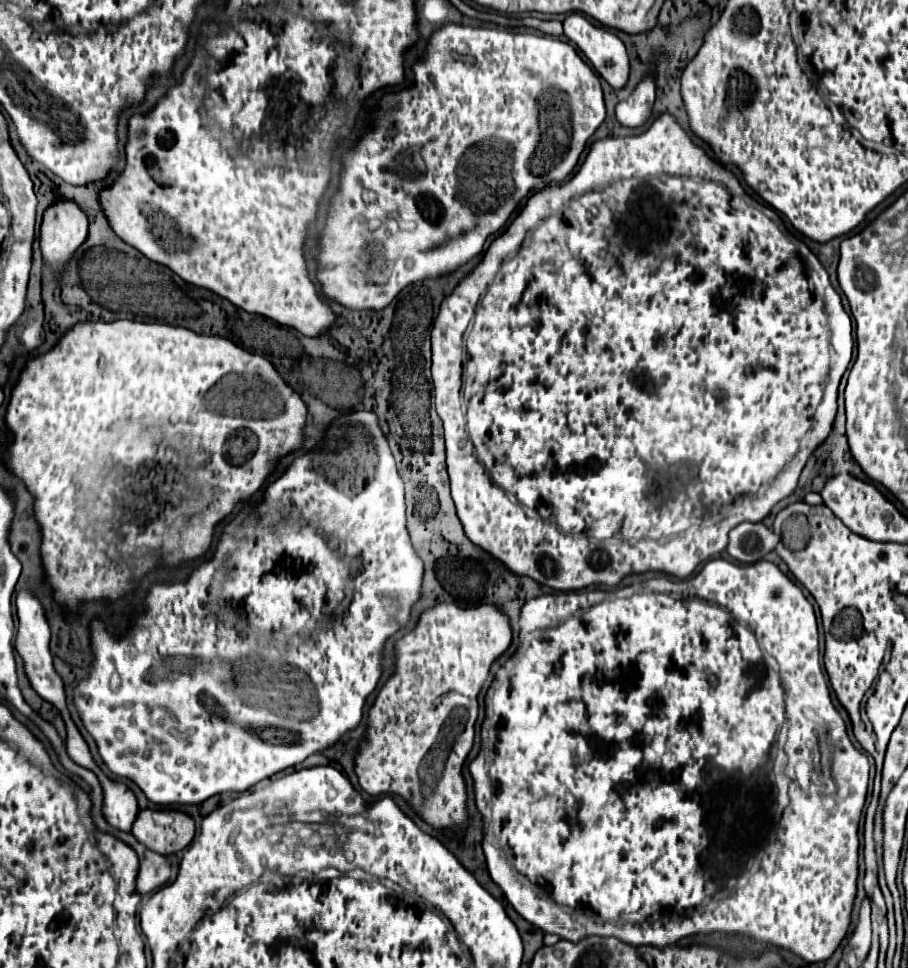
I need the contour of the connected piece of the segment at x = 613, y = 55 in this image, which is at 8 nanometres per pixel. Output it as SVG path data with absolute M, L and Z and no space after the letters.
M574 12L564 20L564 34L574 42L582 54L592 62L596 72L616 90L624 88L630 74L628 54L622 40L604 30L596 28L582 14Z

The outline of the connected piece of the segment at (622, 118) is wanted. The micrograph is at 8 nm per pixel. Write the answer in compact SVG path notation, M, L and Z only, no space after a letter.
M652 76L644 78L632 92L632 96L616 106L616 120L626 128L642 126L652 112L654 92L656 92L654 78Z

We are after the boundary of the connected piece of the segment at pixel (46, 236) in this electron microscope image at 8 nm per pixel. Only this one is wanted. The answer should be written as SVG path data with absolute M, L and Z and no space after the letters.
M60 198L46 208L40 228L40 248L44 262L52 270L62 270L88 234L88 216L76 202Z

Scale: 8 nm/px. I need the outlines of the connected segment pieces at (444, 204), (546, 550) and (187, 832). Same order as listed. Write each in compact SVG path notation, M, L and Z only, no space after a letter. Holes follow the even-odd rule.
M446 24L432 34L424 60L420 60L414 66L414 78L416 78L414 88L404 90L404 92L384 94L384 98L380 100L380 106L372 112L376 128L370 130L360 140L360 144L344 156L340 192L330 202L328 224L320 234L320 248L314 250L320 262L318 280L322 284L322 292L328 298L348 308L380 310L388 306L404 286L410 286L416 280L448 274L456 270L458 266L462 266L464 262L468 262L472 256L480 254L486 238L498 232L506 224L506 220L516 210L522 198L526 198L540 184L566 180L566 176L574 170L588 138L596 132L596 128L606 118L606 108L604 108L604 98L602 98L598 76L578 56L574 46L570 46L568 42L556 40L554 36L538 36L530 32L518 34L518 32L508 32L502 28L470 28L470 26Z
M662 114L662 116L660 116L660 118L656 118L656 120L654 120L654 124L652 124L652 126L650 126L650 128L648 128L648 130L646 130L646 132L642 132L642 134L638 134L638 136L624 136L624 138L604 138L604 140L596 140L596 142L594 142L594 144L592 144L592 146L590 146L590 152L588 152L588 156L586 156L586 160L584 160L584 163L583 163L583 164L582 164L582 166L581 166L581 168L580 168L580 169L579 169L579 170L578 170L578 171L577 171L577 172L576 172L576 173L575 173L575 174L576 174L576 175L574 175L574 176L573 176L573 177L572 177L572 178L571 178L571 179L569 179L569 180L568 180L568 181L566 181L566 183L565 183L565 184L563 184L563 185L560 185L560 186L559 186L559 187L558 187L558 186L548 186L548 187L545 187L545 188L543 188L543 189L542 189L542 190L541 190L541 191L539 191L539 192L537 192L537 193L535 193L535 194L534 194L534 195L533 195L533 196L531 196L531 197L530 197L530 198L529 198L529 200L528 200L528 201L527 201L527 204L526 204L526 205L525 205L525 206L524 206L524 208L522 208L522 209L523 209L523 210L521 210L521 211L520 211L520 213L519 213L519 214L518 214L518 217L517 217L517 218L516 218L516 219L515 219L515 220L514 220L514 221L513 221L513 223L511 223L511 225L510 225L510 226L509 226L509 228L508 228L508 229L507 229L507 230L508 230L508 231L505 231L505 233L507 233L507 234L502 234L502 235L501 235L501 236L499 236L499 237L498 237L498 239L496 239L496 240L495 240L495 241L494 241L494 242L492 242L492 244L491 244L491 245L490 245L490 248L488 248L488 250L487 250L487 251L486 251L486 252L485 252L485 253L484 253L484 255L486 255L486 256L484 256L484 257L483 257L483 258L482 258L482 260L481 260L481 261L480 261L480 263L479 263L479 264L478 264L478 265L477 265L477 266L476 266L476 267L475 267L475 268L474 268L474 269L473 269L473 270L472 270L472 272L471 272L471 273L470 273L470 274L469 274L469 275L468 275L468 276L467 276L467 277L466 277L466 278L464 278L464 279L463 279L463 280L462 280L462 281L461 281L461 282L460 282L460 283L459 283L459 284L458 284L458 286L456 286L456 288L454 288L454 292L452 292L452 294L450 294L450 296L446 296L446 298L444 298L444 302L442 302L442 306L440 306L440 314L438 314L438 318L436 318L436 322L434 322L434 326L432 326L432 331L431 331L431 334L430 334L430 336L431 336L431 351L432 351L432 365L431 365L431 374L432 374L432 382L434 382L434 400L436 400L436 410L438 410L438 416L440 416L440 418L442 418L442 422L444 422L444 440L445 440L445 448L446 448L446 465L447 465L447 472L448 472L448 474L450 474L450 484L452 484L452 498L454 498L454 502L456 502L456 512L458 512L458 518L460 518L460 522L462 522L462 526L464 526L464 532L466 532L466 536L468 536L468 538L470 538L470 540L472 540L472 542L474 542L474 544L476 544L476 546L480 546L480 548L482 548L482 550L486 550L486 552L488 552L488 554L492 554L492 556L494 556L494 558L498 558L498 560L500 560L500 562L502 562L502 564L504 564L504 566L508 566L508 570L512 570L512 572L516 572L516 574L518 574L518 576L530 576L530 578L532 578L532 580L536 580L536 582L538 582L538 584L544 584L544 586L550 586L550 588L554 588L554 590L562 590L562 592L570 592L570 590L582 590L582 588L590 588L590 586L598 586L598 584L604 584L604 586L618 586L618 584L620 584L620 582L622 582L622 580L624 580L624 578L626 578L626 576L630 576L630 574L644 574L644 572L648 572L648 570L652 570L652 572L664 572L664 574L670 574L670 576L674 576L674 578L688 578L688 576L692 576L692 574L694 574L694 570L696 570L696 568L698 568L698 566L700 566L700 564L702 564L702 562L706 562L706 560L708 560L708 558L712 558L712 556L716 556L716 554L720 554L720 552L722 552L722 550L724 550L724 548L726 548L726 546L728 546L728 532L730 532L730 530L732 530L732 528L734 528L734 526L738 526L738 524L740 524L740 522L746 522L746 520L752 520L752 518L760 518L760 520L764 520L764 518L766 518L766 516L768 516L768 514L770 514L770 510L772 510L772 508L774 508L774 504L778 504L778 502L780 502L780 500L782 500L782 498L788 498L788 496L790 496L790 494L792 494L792 492L794 492L794 490L796 490L796 486L798 486L798 478L800 478L800 472L802 472L802 468L804 468L804 464L806 464L806 462L808 462L808 458L810 458L810 456L812 456L812 452L814 452L814 450L816 450L816 448L818 448L818 446L820 446L820 444L822 444L822 442L824 442L824 440L826 440L826 438L828 438L828 434L830 434L830 432L832 432L832 426L834 426L834 418L836 418L836 413L837 413L837 408L838 408L838 405L837 405L837 397L838 397L838 387L839 387L839 384L840 384L840 381L841 381L841 378L842 378L842 376L843 376L843 374L844 374L844 372L845 372L845 371L846 371L846 370L847 370L847 368L848 368L848 365L849 365L849 363L850 363L850 361L851 361L851 358L852 358L852 318L850 318L850 314L848 314L848 312L846 312L846 310L844 310L844 306L842 306L842 298L841 298L841 296L840 296L840 294L839 294L839 293L838 293L838 292L836 292L836 290L835 290L835 289L834 289L834 288L832 288L832 284L831 284L831 282L830 282L830 277L829 277L829 274L828 274L828 272L826 272L826 269L825 269L825 268L824 268L824 266L822 266L822 264L820 264L820 260L818 260L818 258L816 258L816 256L812 256L812 254L806 254L806 256L804 256L804 254L802 254L802 252L800 252L800 250L796 250L796 246L794 246L794 244L792 244L792 242L790 242L790 240L788 240L788 238L786 238L786 236L784 236L784 234L782 234L782 230L780 230L780 228L778 228L778 226L776 226L776 224L774 224L774 222L772 222L772 220L770 220L770 218L768 218L768 216L766 216L766 214L764 214L764 212L762 212L762 210L758 210L758 208L754 208L754 206L750 206L750 204L748 204L748 206L719 206L719 203L720 203L720 205L724 205L724 204L725 204L725 205L726 205L726 202L744 202L744 198L740 198L740 196L742 196L742 195L744 195L744 192L745 192L745 191L744 191L744 189L743 189L743 188L742 188L742 186L741 186L741 183L740 183L740 179L739 179L739 178L738 178L738 177L737 177L737 175L736 175L736 174L734 174L734 172L733 172L733 171L732 171L732 170L731 170L731 169L730 169L730 168L729 168L729 167L727 167L727 169L726 169L726 167L725 167L725 166L724 166L724 165L722 165L722 164L720 164L720 163L718 163L718 162L717 162L717 161L716 161L716 160L714 160L714 159L712 159L712 158L710 158L710 156L708 156L708 154L706 154L706 152L704 152L704 150L702 150L702 148L700 148L700 146L696 146L696 144L694 144L694 142L692 142L692 140L690 140L690 136L688 136L688 134L686 134L686 130L684 130L684 128L682 128L682 126L680 126L680 124L678 124L678 120L676 120L676 118L674 118L674 116L672 116L672 114ZM608 164L614 164L614 170L612 170L612 174L610 174L610 168L606 168L606 166L608 166ZM473 318L474 318L474 330L472 330L472 332L470 332L470 338L468 338L468 374L466 374L466 388L464 388L464 408L462 408L462 398L460 398L460 370L462 370L462 358L463 358L463 364L465 364L465 363L464 363L464 360L465 360L465 356L466 356L466 354L467 354L467 352L466 352L466 353L464 353L464 349L463 349L463 357L462 357L462 336L464 336L464 330L467 330L467 329L466 329L466 328L468 328L468 327L469 327L469 326L470 326L470 325L471 325L471 322L472 322L472 320L473 320ZM828 326L830 326L830 346L832 346L832 352L833 352L833 354L834 354L834 355L833 355L833 356L834 356L834 358L833 358L833 363L832 363L832 364L831 364L831 367L830 367L830 346L828 346ZM682 454L686 454L686 460L684 460L684 484L682 484ZM680 488L682 488L682 496L684 496L684 488L686 488L686 496L688 496L688 498L694 498L694 500L698 500L698 502L704 502L704 506L708 506L708 512L704 512L704 514L698 514L698 518L694 518L694 520L692 520L692 522L690 522L690 524L684 524L684 526L682 526L682 528L680 528L680 532L678 532L678 520L670 520L670 518L668 518L668 516L666 516L666 514L668 514L668 512L672 512L672 508L670 508L670 506L674 506L674 504L668 504L668 500L670 500L670 498L672 498L672 494L676 494L676 490L680 490Z
M140 810L132 834L158 854L174 854L192 842L196 826L194 820L184 812L174 812L174 822L162 826L152 818L152 810Z

